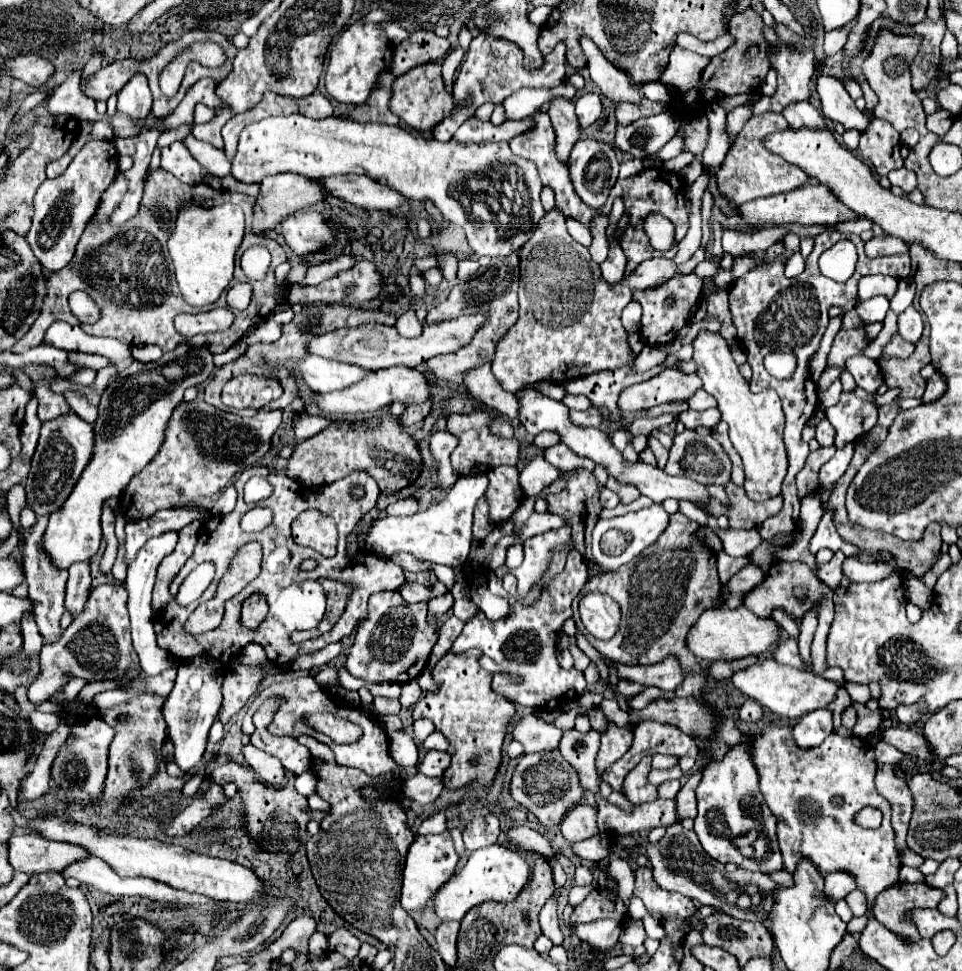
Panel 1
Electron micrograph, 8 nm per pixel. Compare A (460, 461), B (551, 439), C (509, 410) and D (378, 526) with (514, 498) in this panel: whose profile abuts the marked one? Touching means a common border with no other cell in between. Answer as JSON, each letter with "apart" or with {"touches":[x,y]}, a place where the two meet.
{"A":{"touches":[502,465]},"B":"apart","C":"apart","D":{"touches":[488,485]}}

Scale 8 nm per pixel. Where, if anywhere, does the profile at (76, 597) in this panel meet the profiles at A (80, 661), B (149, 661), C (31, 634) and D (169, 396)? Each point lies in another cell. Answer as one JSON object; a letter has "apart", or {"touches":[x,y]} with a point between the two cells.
{"A":{"touches":[85,606]},"B":"apart","C":"apart","D":{"touches":[78,561]}}

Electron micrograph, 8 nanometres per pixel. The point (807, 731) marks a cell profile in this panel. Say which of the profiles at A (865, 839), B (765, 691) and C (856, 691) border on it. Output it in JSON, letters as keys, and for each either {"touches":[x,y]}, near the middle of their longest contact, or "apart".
{"A":{"touches":[807,748]},"B":{"touches":[811,711]},"C":"apart"}

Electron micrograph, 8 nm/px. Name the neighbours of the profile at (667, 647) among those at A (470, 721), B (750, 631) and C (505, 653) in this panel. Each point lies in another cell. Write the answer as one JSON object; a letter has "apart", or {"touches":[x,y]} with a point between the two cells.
{"A":"apart","B":{"touches":[689,630]},"C":{"touches":[576,597]}}

